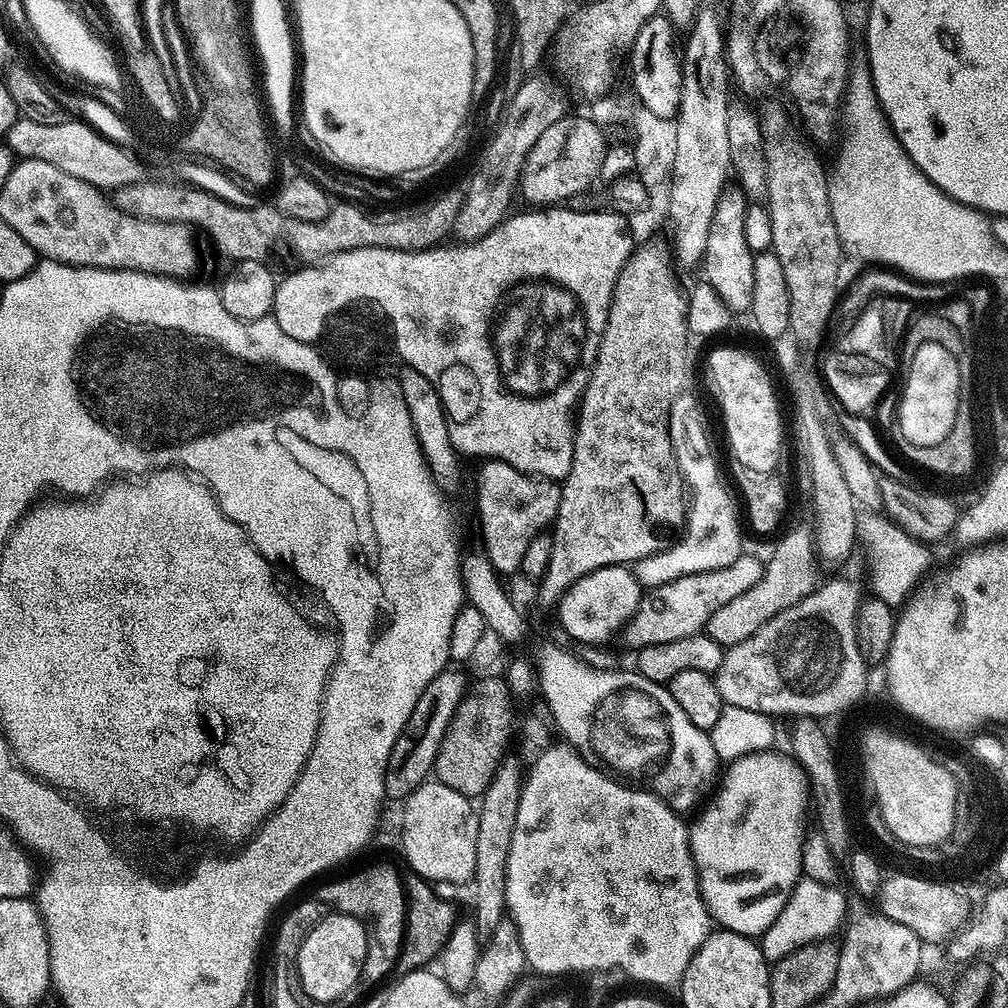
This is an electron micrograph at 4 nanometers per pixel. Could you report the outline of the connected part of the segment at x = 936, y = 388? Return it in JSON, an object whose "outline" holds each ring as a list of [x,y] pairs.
{"outline":[[[926,342],[914,350],[913,362],[906,370],[904,393],[898,396],[900,414],[899,435],[914,442],[914,446],[934,446],[950,434],[960,405],[960,372],[957,353],[938,346],[938,342]]]}

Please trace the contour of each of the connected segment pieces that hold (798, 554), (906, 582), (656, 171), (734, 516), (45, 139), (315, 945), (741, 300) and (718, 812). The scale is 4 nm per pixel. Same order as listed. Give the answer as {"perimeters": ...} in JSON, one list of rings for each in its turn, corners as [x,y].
{"perimeters":[[[[808,530],[786,533],[777,542],[772,557],[767,557],[762,578],[758,578],[758,582],[754,582],[750,590],[738,594],[738,598],[726,602],[726,606],[721,606],[714,610],[714,614],[710,614],[707,636],[714,638],[714,642],[721,644],[725,650],[733,648],[738,642],[746,642],[746,638],[758,634],[758,630],[762,630],[762,626],[766,626],[770,618],[802,602],[802,598],[809,596],[818,587],[816,564],[818,565],[818,557],[814,551],[813,533]]],[[[864,510],[857,515],[856,539],[859,547],[864,547],[864,556],[868,559],[868,584],[872,587],[871,595],[891,606],[903,605],[905,601],[902,597],[888,596],[888,584],[892,584],[892,580],[900,580],[900,586],[911,586],[915,589],[922,579],[922,574],[929,571],[929,549],[913,536],[907,536],[883,511]]],[[[630,90],[614,92],[607,96],[601,96],[599,100],[593,101],[591,105],[591,117],[601,125],[608,125],[614,122],[627,124],[631,132],[636,136],[634,144],[634,160],[636,162],[637,176],[649,191],[649,197],[666,198],[662,204],[670,202],[671,191],[673,190],[673,168],[675,161],[675,149],[678,143],[678,132],[675,121],[660,118],[646,109],[636,94]]],[[[710,486],[693,493],[690,498],[691,504],[689,505],[686,517],[686,527],[682,532],[684,537],[673,548],[665,547],[652,556],[635,561],[634,571],[641,589],[651,590],[661,588],[666,582],[674,582],[674,578],[678,578],[679,576],[698,574],[708,568],[725,568],[726,566],[730,566],[730,562],[738,559],[742,555],[742,548],[740,548],[740,520],[742,524],[742,516],[741,513],[740,516],[736,513],[736,504],[732,501],[733,498],[734,496],[731,491],[716,492],[716,489]]],[[[17,118],[14,126],[10,126],[6,143],[21,160],[50,162],[50,166],[58,166],[58,170],[66,170],[66,174],[74,174],[74,178],[82,178],[82,182],[90,182],[101,190],[128,188],[146,176],[145,165],[135,151],[127,152],[122,145],[116,144],[120,142],[98,134],[79,118],[58,122],[58,126]]],[[[338,911],[325,914],[322,920],[306,934],[305,941],[298,950],[296,962],[298,985],[317,1005],[335,1005],[336,1000],[342,998],[342,994],[346,994],[346,990],[350,990],[350,986],[354,986],[361,979],[362,962],[366,962],[367,945],[368,930],[362,921],[355,920],[353,916],[347,916]]],[[[736,186],[725,187],[718,198],[718,206],[714,206],[714,218],[710,218],[710,235],[706,238],[706,250],[702,261],[703,279],[714,290],[718,290],[718,298],[726,302],[733,313],[747,313],[752,307],[754,294],[754,253],[746,246],[746,210],[750,201]]],[[[776,751],[751,752],[731,761],[725,772],[723,769],[714,795],[699,809],[700,817],[691,821],[688,830],[688,845],[708,915],[721,929],[753,938],[764,935],[802,879],[804,815],[810,812],[810,781],[791,755]]]]}

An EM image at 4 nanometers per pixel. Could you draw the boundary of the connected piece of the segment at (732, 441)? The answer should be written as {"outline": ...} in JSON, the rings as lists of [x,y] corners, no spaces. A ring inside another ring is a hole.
{"outline":[[[716,348],[708,356],[708,380],[720,403],[731,459],[747,469],[775,473],[780,464],[780,451],[784,448],[784,424],[780,421],[776,388],[767,370],[740,348]]]}

